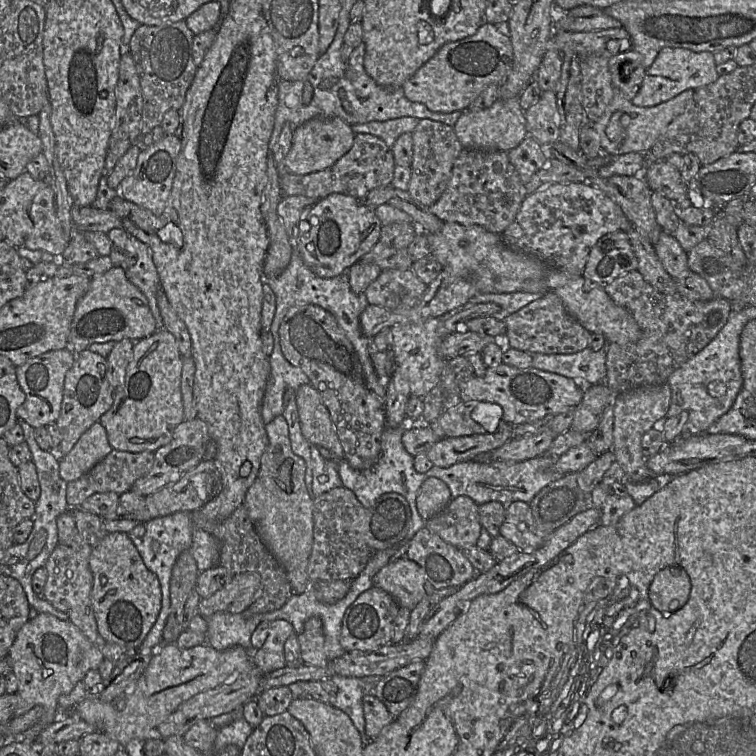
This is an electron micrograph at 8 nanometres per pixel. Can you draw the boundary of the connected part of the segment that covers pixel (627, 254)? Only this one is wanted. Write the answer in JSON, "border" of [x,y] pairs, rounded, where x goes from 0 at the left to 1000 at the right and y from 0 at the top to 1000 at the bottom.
{"border":[[[827,306],[795,313],[782,329],[770,365],[800,378],[815,368],[843,357],[844,345]]]}

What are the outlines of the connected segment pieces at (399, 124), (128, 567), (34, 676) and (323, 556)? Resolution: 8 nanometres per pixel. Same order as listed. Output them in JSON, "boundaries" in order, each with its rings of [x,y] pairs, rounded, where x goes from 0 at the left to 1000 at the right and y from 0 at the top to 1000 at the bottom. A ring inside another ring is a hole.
{"boundaries":[[[[536,153],[511,160],[491,160],[480,164],[464,165],[468,176],[492,177],[504,183],[519,197],[526,181],[534,176],[545,176],[556,157]]],[[[143,705],[118,738],[123,759],[120,798],[132,841],[146,851],[183,858],[204,827],[213,806],[213,778],[208,762],[189,745],[169,706]]],[[[52,811],[29,828],[11,868],[16,872],[16,890],[24,901],[24,934],[19,948],[36,943],[45,934],[54,934],[58,940],[53,951],[34,967],[8,975],[7,985],[19,981],[44,985],[53,970],[73,955],[77,923],[91,917],[118,886],[130,886],[138,872],[134,861],[97,824],[62,811]]],[[[451,643],[429,651],[414,660],[414,722],[406,759],[410,771],[439,767],[468,767],[501,729],[533,714],[544,696],[544,675],[538,661],[526,652],[509,652],[493,669],[483,672],[460,646]]]]}

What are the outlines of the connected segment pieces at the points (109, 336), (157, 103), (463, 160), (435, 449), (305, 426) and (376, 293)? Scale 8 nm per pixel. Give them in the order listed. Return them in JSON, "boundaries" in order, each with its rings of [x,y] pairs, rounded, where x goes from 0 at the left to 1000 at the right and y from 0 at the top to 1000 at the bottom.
{"boundaries":[[[[160,353],[120,366],[115,386],[102,399],[93,430],[89,462],[104,467],[123,454],[188,448],[209,437],[192,390],[175,376]]],[[[246,26],[210,34],[185,33],[176,45],[171,66],[188,118],[188,179],[212,167],[222,146],[239,147],[262,90],[255,78],[255,50],[257,45],[249,37]]],[[[612,197],[601,216],[591,249],[567,276],[587,294],[636,299],[664,310],[681,291],[697,258],[694,245],[669,200]]],[[[661,556],[655,571],[585,579],[573,587],[563,601],[573,615],[585,619],[612,610],[624,610],[631,602],[648,598],[676,582],[679,565],[679,562]]],[[[411,507],[401,508],[392,516],[392,533],[398,569],[406,583],[435,595],[443,608],[454,607],[455,597],[437,546]]],[[[545,354],[511,356],[485,380],[481,390],[491,403],[513,410],[542,409],[557,398],[565,381]]]]}

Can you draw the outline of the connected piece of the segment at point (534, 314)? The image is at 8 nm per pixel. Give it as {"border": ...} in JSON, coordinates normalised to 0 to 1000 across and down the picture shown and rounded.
{"border":[[[731,386],[721,388],[671,418],[665,426],[669,433],[665,446],[668,456],[701,468],[758,468],[780,456],[782,440],[751,414],[742,396]]]}

